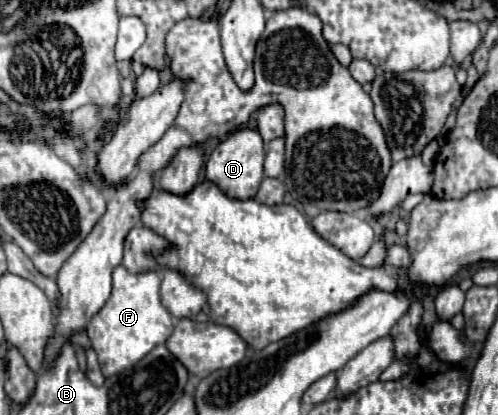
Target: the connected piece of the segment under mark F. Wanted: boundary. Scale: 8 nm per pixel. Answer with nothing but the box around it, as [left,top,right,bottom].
[87,266,173,378]

